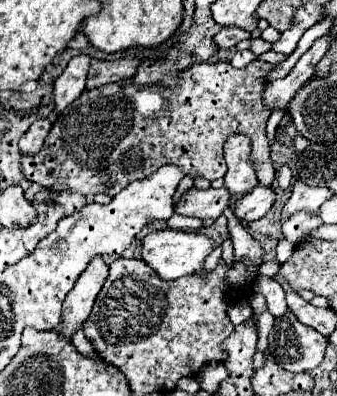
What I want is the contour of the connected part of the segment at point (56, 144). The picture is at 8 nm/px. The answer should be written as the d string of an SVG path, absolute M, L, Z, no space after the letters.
M261 59L251 61L245 69L235 69L231 63L197 63L181 73L181 85L177 89L167 89L161 85L137 87L131 79L109 83L99 89L83 91L53 123L43 147L35 155L21 155L23 175L47 189L69 189L85 197L105 193L115 197L131 181L149 177L163 165L179 165L181 169L191 167L191 179L205 177L215 181L225 175L223 145L231 133L243 133L251 139L251 163L257 171L257 179L263 185L273 185L275 169L269 159L269 143L265 137L265 123L269 113L261 105L261 89L265 87L265 75L271 71L271 63Z

